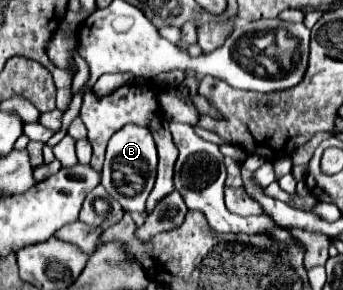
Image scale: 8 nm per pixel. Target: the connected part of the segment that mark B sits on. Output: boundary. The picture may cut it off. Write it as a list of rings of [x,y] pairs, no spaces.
[[[124,125],[118,133],[112,135],[108,149],[106,149],[106,159],[102,167],[102,185],[104,189],[122,205],[124,211],[144,211],[146,199],[154,187],[156,179],[156,145],[152,139],[152,133],[146,127],[140,125]]]

